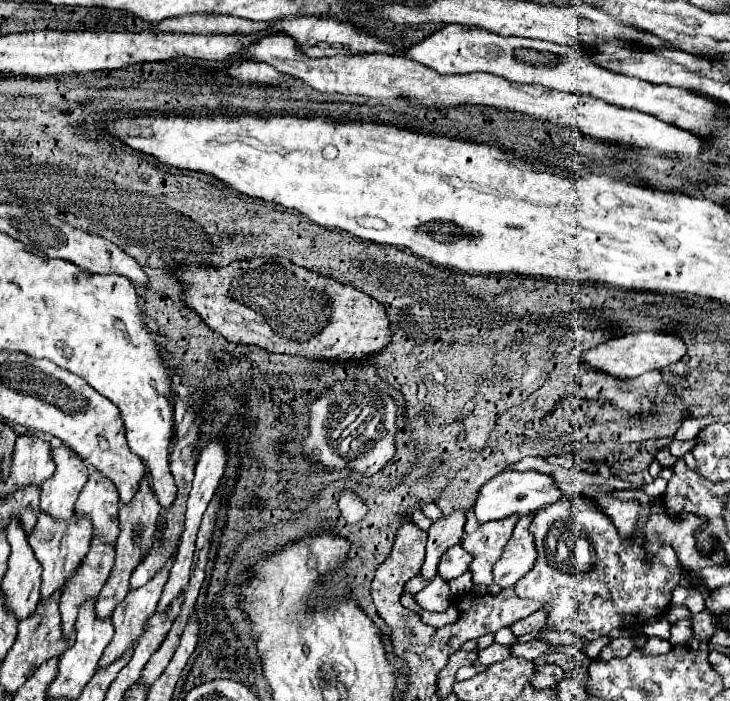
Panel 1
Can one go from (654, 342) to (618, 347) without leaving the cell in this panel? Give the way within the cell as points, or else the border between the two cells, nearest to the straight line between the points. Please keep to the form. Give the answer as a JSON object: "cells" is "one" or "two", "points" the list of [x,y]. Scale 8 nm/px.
{"cells":"one","points":[[637,340]]}

